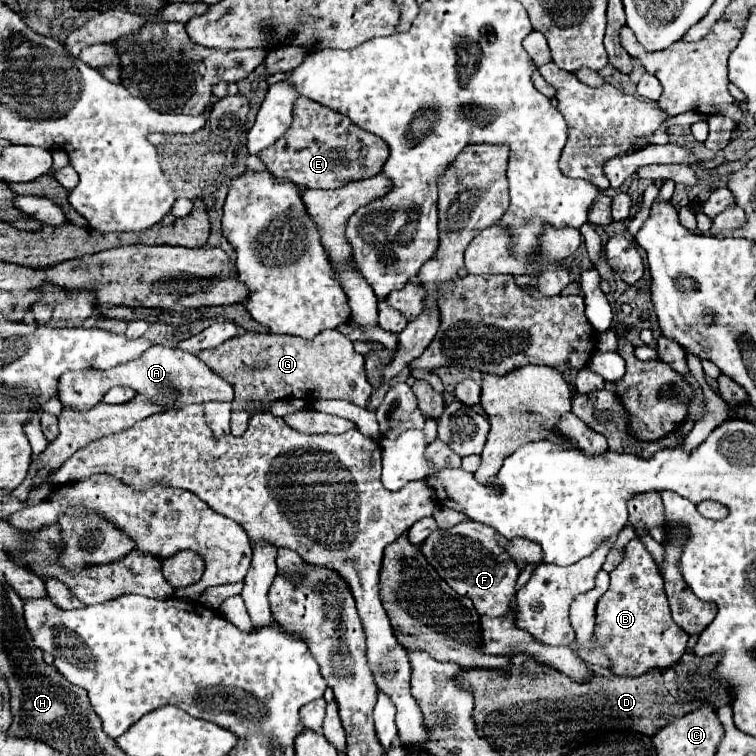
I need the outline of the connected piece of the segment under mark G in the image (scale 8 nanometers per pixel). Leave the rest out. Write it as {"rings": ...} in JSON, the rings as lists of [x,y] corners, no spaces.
{"rings":[[[324,330],[314,340],[304,340],[298,336],[280,334],[256,334],[246,332],[234,336],[216,348],[208,348],[196,354],[214,374],[228,380],[234,388],[234,408],[232,408],[232,434],[240,436],[248,428],[252,414],[246,402],[272,404],[288,396],[302,398],[306,402],[316,400],[348,400],[356,406],[366,406],[372,396],[372,386],[366,378],[364,356],[356,354],[352,342],[344,338],[338,330]]]}

